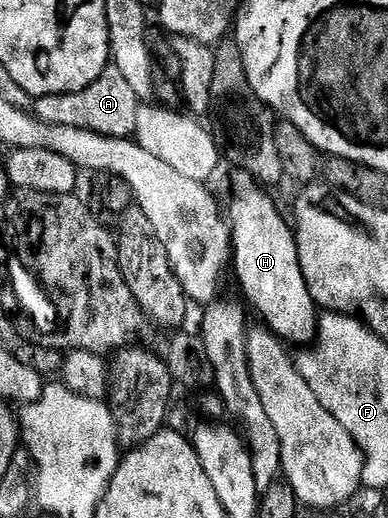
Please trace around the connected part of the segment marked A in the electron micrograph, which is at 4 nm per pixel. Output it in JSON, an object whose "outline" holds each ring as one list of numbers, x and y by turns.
{"outline":[[113,63,88,87,71,93,48,95,39,97,33,102,32,112,44,123,52,123,60,127,78,127,84,131,99,133,105,137,133,138,136,133,137,109,140,106,136,92,131,84,120,75,120,71]]}

